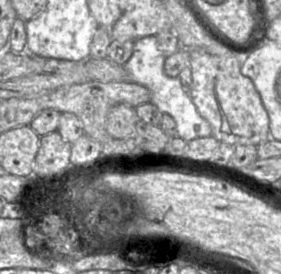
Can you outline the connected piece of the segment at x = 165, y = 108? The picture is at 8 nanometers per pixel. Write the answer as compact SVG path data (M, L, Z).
M147 36L135 40L132 56L123 66L127 79L146 87L150 93L150 102L154 104L162 114L170 115L177 125L177 136L186 142L197 138L212 136L212 128L197 111L190 95L183 88L179 77L171 78L164 72L166 57L157 47L155 36Z

